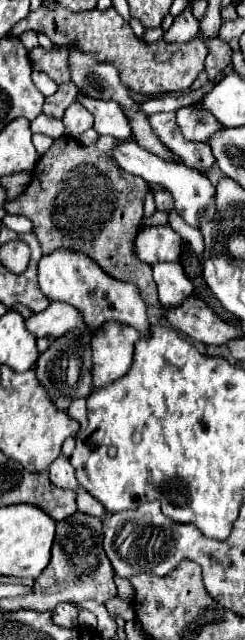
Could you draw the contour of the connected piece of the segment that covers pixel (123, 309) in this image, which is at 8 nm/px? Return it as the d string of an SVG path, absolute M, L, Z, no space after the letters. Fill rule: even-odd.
M57 249L49 255L43 255L37 265L37 279L39 279L41 291L51 301L63 301L77 307L85 315L85 323L93 327L109 321L119 321L135 327L143 337L151 335L147 333L147 311L145 311L147 305L143 303L137 287L109 277L85 253L79 253L75 249Z

